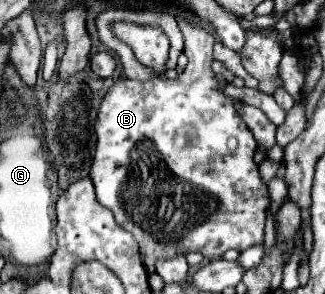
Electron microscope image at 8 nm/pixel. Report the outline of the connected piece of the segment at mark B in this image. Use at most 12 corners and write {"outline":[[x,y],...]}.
{"outline":[[213,34],[177,80],[115,82],[97,200],[157,260],[263,242],[255,140]]}

